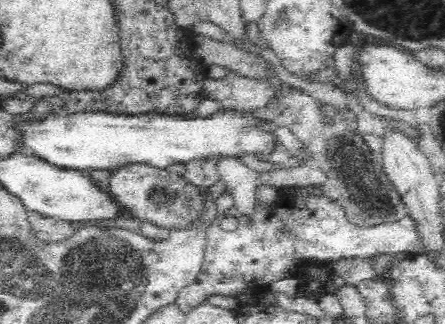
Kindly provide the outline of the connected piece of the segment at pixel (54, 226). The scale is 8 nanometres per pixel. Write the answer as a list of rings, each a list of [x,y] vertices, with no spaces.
[[[27,212],[27,220],[29,225],[32,225],[32,232],[36,238],[44,244],[66,243],[67,239],[76,233],[70,222],[44,217],[36,212]]]

